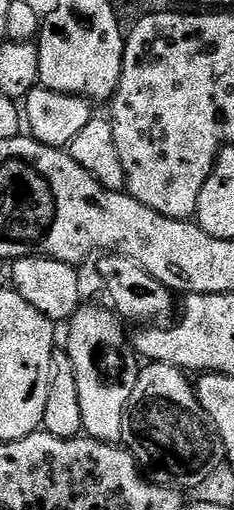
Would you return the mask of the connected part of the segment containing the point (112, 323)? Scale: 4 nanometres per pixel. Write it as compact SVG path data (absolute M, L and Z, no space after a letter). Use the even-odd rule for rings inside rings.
M84 303L67 322L66 328L68 328L66 352L74 367L74 383L78 383L78 403L82 403L84 433L89 437L104 441L107 445L117 444L122 435L124 412L130 403L130 395L134 392L134 383L141 371L141 366L136 365L138 357L130 344L129 336L124 335L125 326L111 308L103 309L100 305Z

